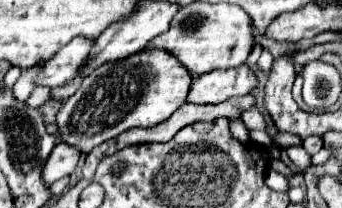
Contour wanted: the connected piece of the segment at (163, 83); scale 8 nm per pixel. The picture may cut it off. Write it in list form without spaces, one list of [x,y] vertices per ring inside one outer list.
[[[143,50],[119,62],[109,62],[89,74],[75,96],[67,98],[57,112],[59,140],[89,154],[97,144],[131,128],[149,128],[167,120],[185,104],[191,74],[165,50]]]

